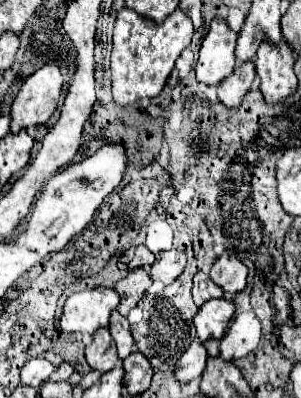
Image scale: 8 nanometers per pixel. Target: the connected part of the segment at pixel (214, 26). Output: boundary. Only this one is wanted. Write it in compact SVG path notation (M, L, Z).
M216 17L210 23L210 31L202 41L200 57L196 63L196 79L206 85L218 85L228 77L234 67L234 47L238 33L232 31L224 19Z

